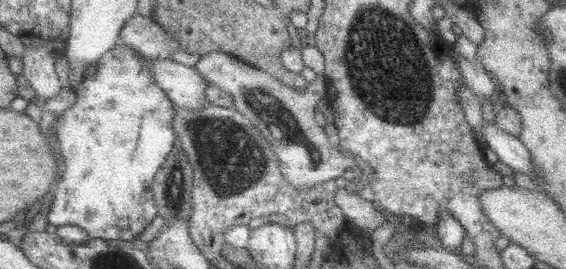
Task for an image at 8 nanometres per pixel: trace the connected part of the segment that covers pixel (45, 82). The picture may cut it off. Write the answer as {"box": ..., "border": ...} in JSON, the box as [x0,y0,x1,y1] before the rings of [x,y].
{"box":[23,46,65,102],"border":[[[26,46],[23,56],[25,70],[23,76],[43,102],[59,96],[65,84],[59,75],[57,60],[59,55],[53,54],[39,46]]]}

